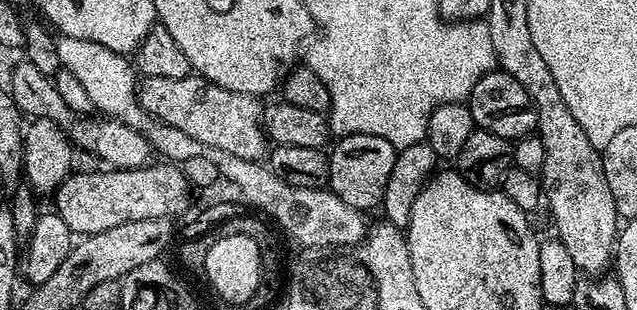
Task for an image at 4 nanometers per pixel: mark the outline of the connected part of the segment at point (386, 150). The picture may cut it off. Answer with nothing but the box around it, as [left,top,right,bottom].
[329,133,397,213]

